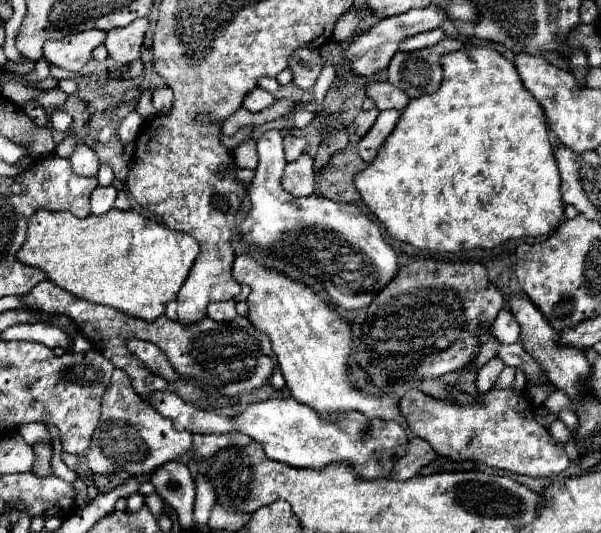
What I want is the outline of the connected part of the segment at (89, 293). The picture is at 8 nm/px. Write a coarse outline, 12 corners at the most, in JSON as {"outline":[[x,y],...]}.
{"outline":[[39,210],[17,260],[153,322],[201,248],[135,210]]}

